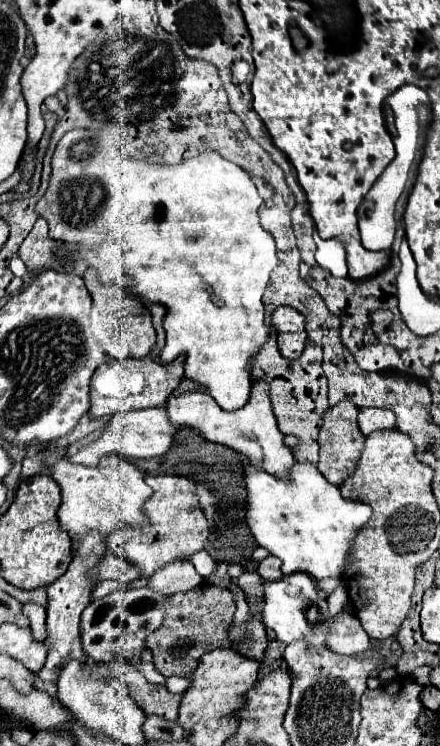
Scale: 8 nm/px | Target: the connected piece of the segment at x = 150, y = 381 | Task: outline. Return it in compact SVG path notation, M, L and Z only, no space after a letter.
M149 353L143 359L111 359L103 363L91 377L91 417L101 419L113 413L125 413L133 409L147 409L165 403L165 399L177 389L183 379L183 357L175 357L169 365L161 361L159 355Z

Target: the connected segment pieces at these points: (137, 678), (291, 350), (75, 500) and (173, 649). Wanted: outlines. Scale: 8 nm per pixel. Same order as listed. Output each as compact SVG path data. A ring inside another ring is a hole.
M109 663L113 675L121 677L127 687L131 697L135 699L135 703L145 711L145 713L155 713L161 715L169 721L175 721L179 715L179 703L183 695L171 693L167 687L163 685L151 685L141 671L137 671L131 663Z
M277 307L273 311L273 327L277 329L277 345L281 355L297 359L307 343L305 317L293 307Z
M53 449L45 457L45 465L49 467L51 477L61 489L61 505L57 509L57 517L61 529L69 533L73 543L77 543L79 537L85 535L89 529L97 529L103 535L103 539L107 539L115 529L123 525L131 525L133 529L143 531L151 527L141 507L151 497L153 491L145 483L143 471L127 463L123 457L101 457L99 465L85 467L71 463L69 451L59 455L57 449Z
M203 583L197 589L175 593L165 603L165 621L163 625L149 635L147 647L153 653L153 665L155 669L165 675L191 675L207 651L227 647L229 635L227 627L231 623L231 617L235 613L235 597L229 589Z

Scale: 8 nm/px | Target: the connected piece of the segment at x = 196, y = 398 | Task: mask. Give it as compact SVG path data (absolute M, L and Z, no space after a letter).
M251 379L251 397L249 397L247 405L233 413L223 411L209 393L201 393L201 391L169 397L167 413L169 413L169 419L173 425L195 427L207 441L221 443L225 447L235 449L237 453L247 455L255 467L265 469L265 473L269 473L273 477L289 479L289 467L295 465L295 455L285 445L283 435L279 433L279 429L275 425L271 401L269 401L269 385L265 385L265 381Z

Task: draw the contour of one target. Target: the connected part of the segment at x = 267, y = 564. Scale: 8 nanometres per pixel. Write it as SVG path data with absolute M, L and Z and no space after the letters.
M269 555L267 559L263 559L259 563L259 575L263 575L265 581L279 581L283 577L283 571L281 571L281 561L273 555Z

